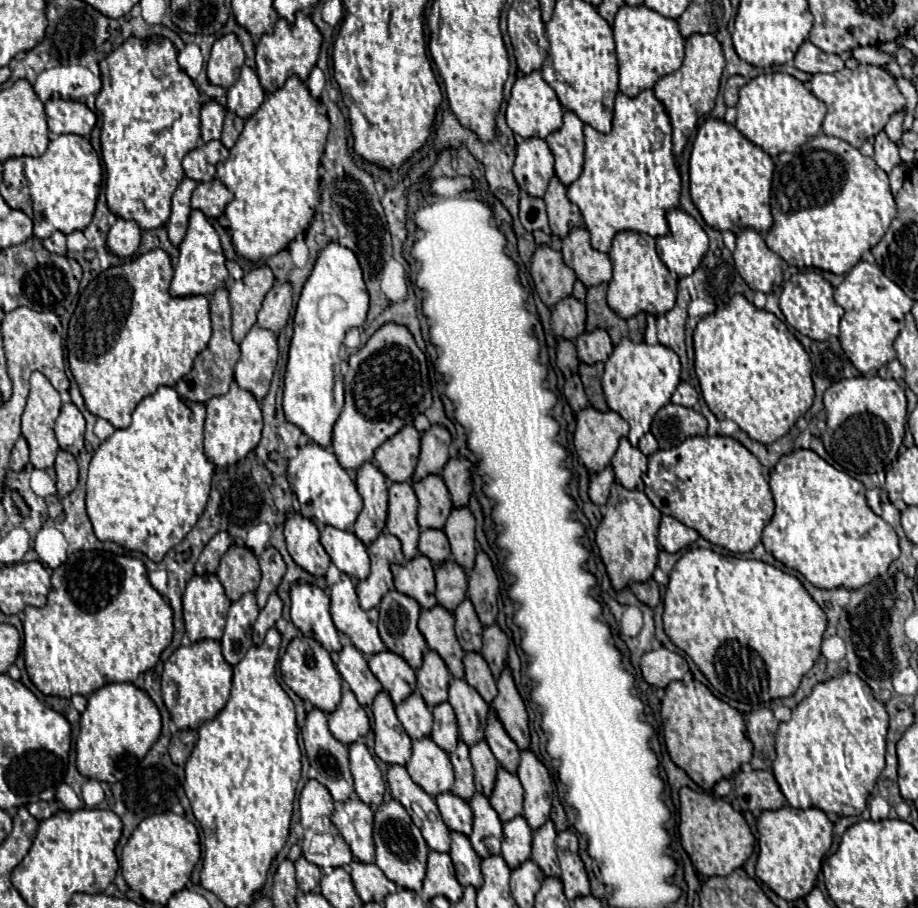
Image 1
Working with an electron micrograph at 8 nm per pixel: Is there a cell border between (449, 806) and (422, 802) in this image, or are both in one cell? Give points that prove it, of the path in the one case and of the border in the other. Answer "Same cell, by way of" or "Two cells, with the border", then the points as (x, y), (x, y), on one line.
Two cells, with the border (435, 798), (436, 805), (440, 810), (442, 821), (444, 821), (445, 826), (448, 827), (448, 829), (451, 832)

